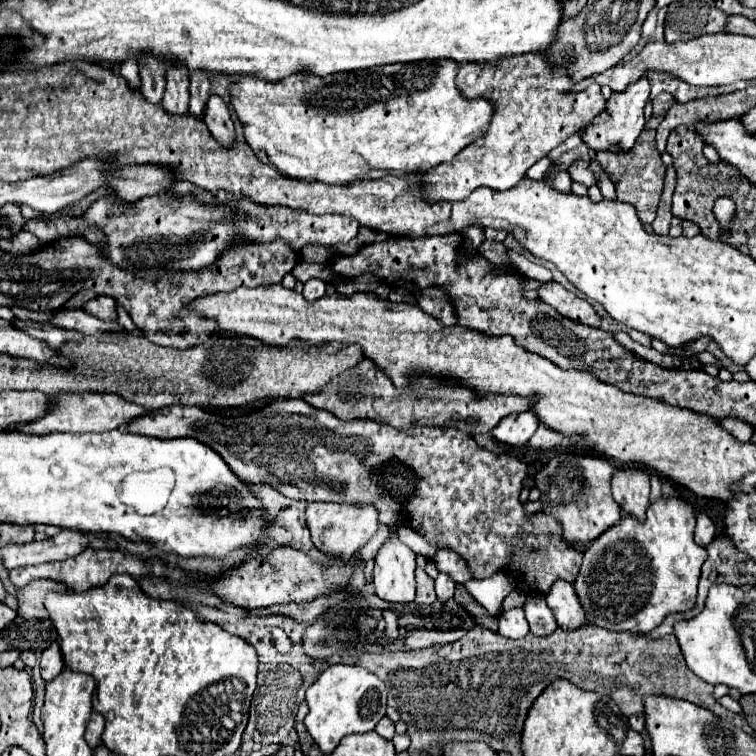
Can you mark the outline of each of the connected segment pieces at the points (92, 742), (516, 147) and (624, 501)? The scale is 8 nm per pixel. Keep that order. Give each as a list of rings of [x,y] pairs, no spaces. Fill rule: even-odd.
[[[93,712],[87,722],[87,730],[85,730],[85,740],[91,748],[97,748],[101,744],[103,728],[105,728],[105,718],[99,712]]]
[[[521,54],[521,56],[509,56],[501,58],[495,66],[493,64],[463,64],[457,74],[457,88],[467,100],[485,98],[491,100],[495,112],[489,124],[489,130],[485,136],[477,138],[477,142],[471,142],[461,150],[451,162],[439,164],[435,168],[429,168],[425,172],[425,188],[429,202],[437,200],[463,200],[467,198],[475,188],[487,186],[491,190],[509,190],[519,180],[523,180],[525,172],[543,156],[547,156],[555,146],[559,146],[563,140],[567,140],[571,134],[585,128],[595,116],[599,116],[605,110],[605,100],[601,94],[601,86],[591,84],[581,92],[571,92],[573,82],[567,76],[565,62],[559,66],[551,66],[547,62],[545,54]]]
[[[617,470],[611,482],[613,498],[621,506],[623,514],[645,520],[645,510],[649,506],[649,476],[643,470]]]

